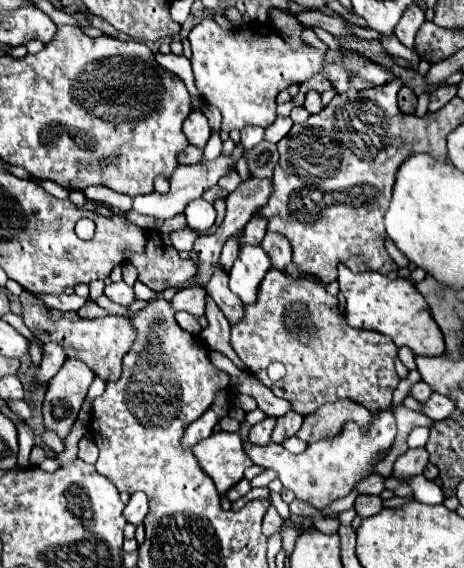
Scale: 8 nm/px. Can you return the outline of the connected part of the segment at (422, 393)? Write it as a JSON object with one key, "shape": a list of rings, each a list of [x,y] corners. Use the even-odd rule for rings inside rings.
{"shape":[[[417,382],[417,384],[411,388],[409,394],[411,394],[415,400],[419,400],[419,402],[427,402],[429,396],[433,394],[433,390],[431,390],[429,384],[425,384],[425,382]]]}

